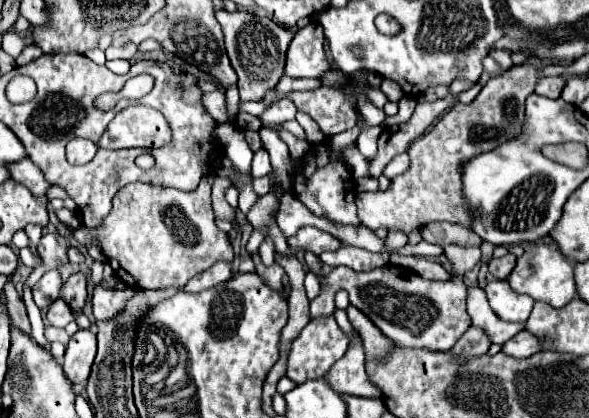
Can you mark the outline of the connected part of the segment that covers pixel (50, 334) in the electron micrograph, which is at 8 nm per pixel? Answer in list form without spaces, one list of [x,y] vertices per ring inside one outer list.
[[[48,325],[48,327],[46,327],[44,335],[46,335],[48,343],[54,343],[54,341],[60,341],[60,343],[64,343],[64,345],[66,345],[66,343],[70,341],[70,337],[68,337],[68,333],[66,333],[64,329],[56,329],[56,327],[52,327],[52,325]]]

